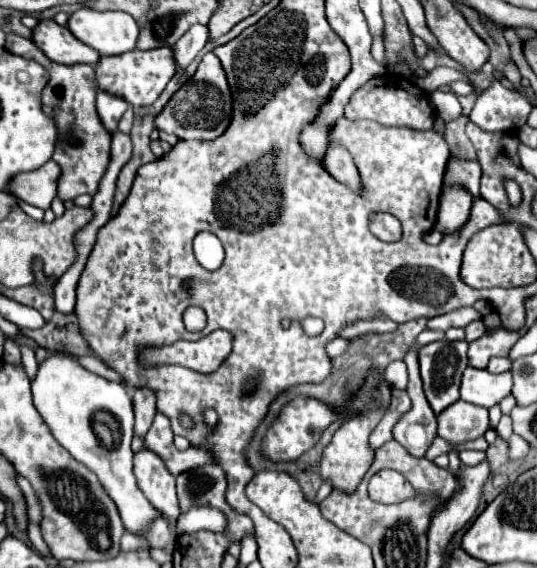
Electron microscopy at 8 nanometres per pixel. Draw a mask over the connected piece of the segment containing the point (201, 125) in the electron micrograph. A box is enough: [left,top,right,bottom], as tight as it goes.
[155,52,233,140]

